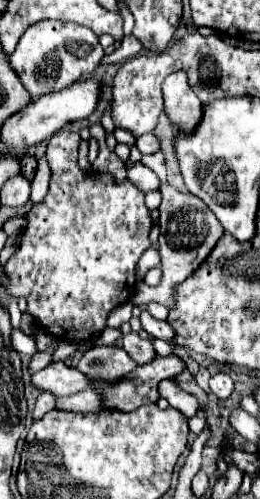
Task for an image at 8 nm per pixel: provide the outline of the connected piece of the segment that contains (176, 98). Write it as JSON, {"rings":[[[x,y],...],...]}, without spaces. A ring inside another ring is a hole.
{"rings":[[[182,71],[170,75],[162,85],[162,93],[166,115],[176,133],[192,131],[202,117],[202,103],[188,85],[188,77]]]}

